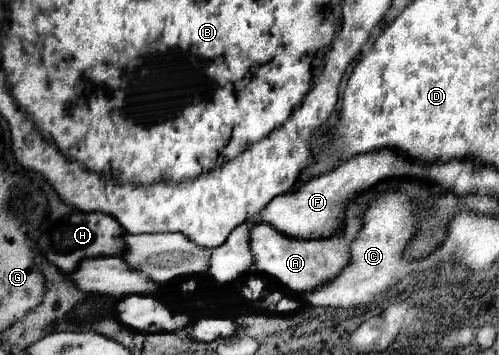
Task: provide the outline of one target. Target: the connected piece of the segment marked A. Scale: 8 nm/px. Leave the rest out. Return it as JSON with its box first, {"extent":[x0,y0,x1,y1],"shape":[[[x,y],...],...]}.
{"extent":[251,193,369,291],"shape":[[[365,193],[359,195],[347,213],[347,227],[343,235],[331,237],[331,239],[321,239],[321,241],[299,241],[299,239],[291,239],[285,237],[281,233],[277,233],[273,227],[269,225],[257,225],[251,231],[251,251],[257,259],[257,269],[275,277],[277,281],[281,281],[283,285],[291,287],[293,291],[313,291],[325,283],[329,283],[331,279],[335,279],[345,265],[349,265],[351,261],[351,243],[353,237],[359,235],[361,225],[363,225],[363,211],[367,209],[369,199],[365,199]]]}

